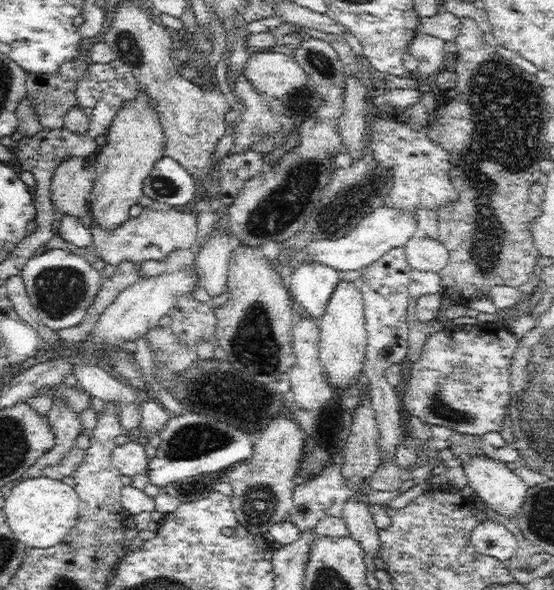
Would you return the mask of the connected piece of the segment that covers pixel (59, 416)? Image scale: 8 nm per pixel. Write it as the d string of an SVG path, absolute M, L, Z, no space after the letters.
M54 398L47 416L50 428L54 430L55 445L50 452L42 454L34 465L28 467L29 478L42 475L41 471L49 465L56 465L73 449L83 429L80 416L74 410L70 410L64 400Z

